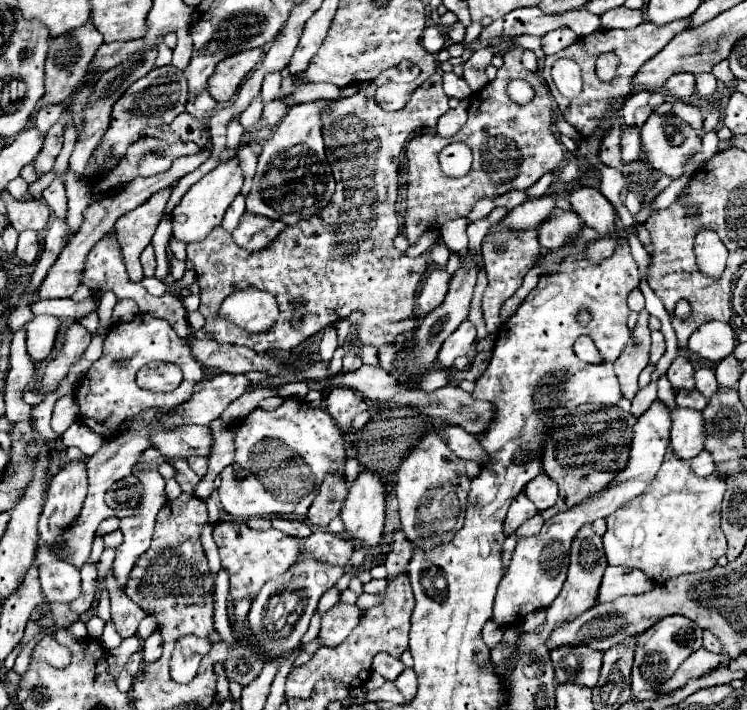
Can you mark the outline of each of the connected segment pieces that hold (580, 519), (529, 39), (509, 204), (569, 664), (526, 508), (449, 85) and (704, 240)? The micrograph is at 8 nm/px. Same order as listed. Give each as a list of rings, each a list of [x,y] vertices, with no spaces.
[[[655,401],[649,407],[649,411],[637,419],[637,423],[633,427],[633,441],[631,441],[629,461],[627,461],[625,469],[621,469],[601,493],[587,497],[573,509],[569,509],[561,515],[555,515],[551,521],[547,521],[539,535],[517,541],[517,549],[513,553],[511,567],[505,573],[505,577],[501,579],[499,589],[497,589],[495,609],[493,609],[495,623],[515,625],[515,619],[519,621],[527,613],[545,609],[545,607],[549,607],[549,603],[553,603],[553,599],[559,595],[559,591],[565,583],[571,543],[573,543],[575,535],[579,533],[579,529],[587,523],[593,523],[595,519],[607,517],[609,513],[619,509],[623,503],[631,501],[633,497],[637,497],[645,491],[645,487],[653,481],[653,477],[657,475],[657,471],[663,463],[665,447],[669,441],[669,431],[671,431],[669,409],[661,401]]]
[[[520,35],[516,36],[515,44],[519,46],[523,46],[524,49],[532,50],[537,59],[544,59],[545,54],[541,47],[541,37],[530,36],[530,35]]]
[[[509,191],[509,193],[501,195],[501,197],[497,197],[497,199],[495,199],[495,205],[497,205],[497,207],[513,209],[513,207],[517,207],[517,205],[521,205],[521,203],[525,203],[525,201],[527,201],[527,193],[525,193],[525,191]]]
[[[559,645],[551,649],[557,683],[585,683],[593,687],[599,679],[603,653],[585,645]]]
[[[525,493],[517,495],[517,499],[511,503],[509,513],[505,517],[505,525],[503,525],[503,533],[505,537],[509,537],[511,533],[515,533],[519,529],[519,525],[523,525],[527,519],[531,519],[533,515],[537,515],[535,505],[527,499]]]
[[[443,73],[443,87],[445,87],[445,93],[455,99],[467,99],[473,93],[467,81],[455,73]]]
[[[699,231],[695,237],[695,255],[701,273],[721,277],[727,263],[727,251],[715,231]]]

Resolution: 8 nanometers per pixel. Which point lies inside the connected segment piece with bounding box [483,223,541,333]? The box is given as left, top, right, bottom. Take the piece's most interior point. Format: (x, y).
(506, 270)

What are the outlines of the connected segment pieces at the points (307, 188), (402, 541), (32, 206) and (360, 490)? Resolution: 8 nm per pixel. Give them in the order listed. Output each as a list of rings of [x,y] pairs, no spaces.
[[[337,99],[293,105],[275,129],[273,137],[265,141],[257,163],[257,175],[253,177],[253,189],[247,195],[249,213],[281,219],[285,225],[293,225],[327,207],[335,191],[335,179],[325,157],[321,111],[333,101]]]
[[[397,529],[393,533],[393,543],[391,543],[391,549],[389,549],[389,555],[385,559],[385,567],[387,567],[387,573],[389,577],[397,575],[397,571],[405,571],[407,569],[407,563],[411,559],[411,553],[413,553],[413,545],[409,543],[409,539]]]
[[[3,191],[1,197],[7,201],[7,217],[11,219],[11,225],[17,231],[35,229],[37,233],[41,233],[47,229],[51,209],[43,201],[37,201],[37,199],[31,199],[31,203],[29,201],[17,201],[11,197],[9,191]]]
[[[361,471],[349,485],[341,509],[347,535],[361,547],[377,547],[385,523],[385,483],[373,471]]]

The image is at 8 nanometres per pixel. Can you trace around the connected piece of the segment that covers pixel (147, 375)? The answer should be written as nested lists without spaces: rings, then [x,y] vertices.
[[[151,361],[137,372],[136,382],[141,389],[149,391],[173,391],[183,379],[177,365],[165,361]]]

